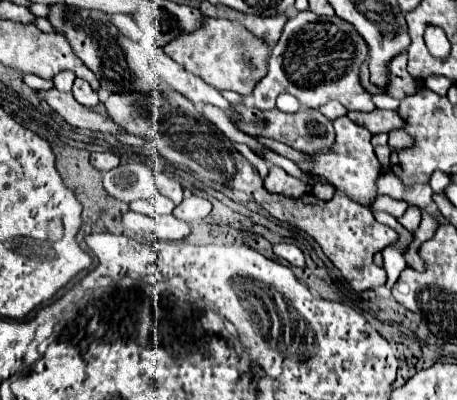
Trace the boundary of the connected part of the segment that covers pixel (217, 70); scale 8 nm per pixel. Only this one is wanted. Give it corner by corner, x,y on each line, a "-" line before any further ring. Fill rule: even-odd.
206,19
200,31
180,35
170,43
166,43
164,53
192,75
204,79
208,85
216,89
232,89
244,97
248,97
256,87
256,83
266,75
266,59
268,59
266,45
248,31
244,31
242,25
232,23
228,19
-
248,59
254,61
256,69
248,67
246,63

